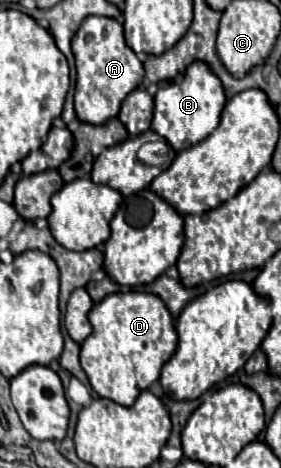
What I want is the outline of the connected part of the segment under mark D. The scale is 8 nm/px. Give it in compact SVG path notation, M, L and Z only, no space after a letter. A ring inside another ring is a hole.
M113 293L99 301L91 313L91 335L81 343L81 367L99 397L131 407L137 395L159 379L161 367L177 347L173 317L153 293Z

